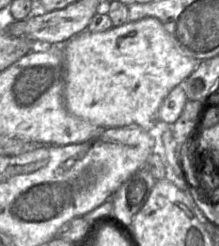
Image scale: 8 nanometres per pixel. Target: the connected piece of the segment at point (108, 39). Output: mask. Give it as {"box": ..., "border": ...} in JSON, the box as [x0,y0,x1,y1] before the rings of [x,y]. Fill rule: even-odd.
{"box":[61,17,203,132],"border":[[[154,17],[127,22],[119,27],[113,26],[103,32],[85,30],[61,46],[65,67],[66,108],[71,114],[100,128],[140,127],[148,132],[158,132],[162,128],[159,120],[162,102],[203,61],[180,54],[163,24]]]}

